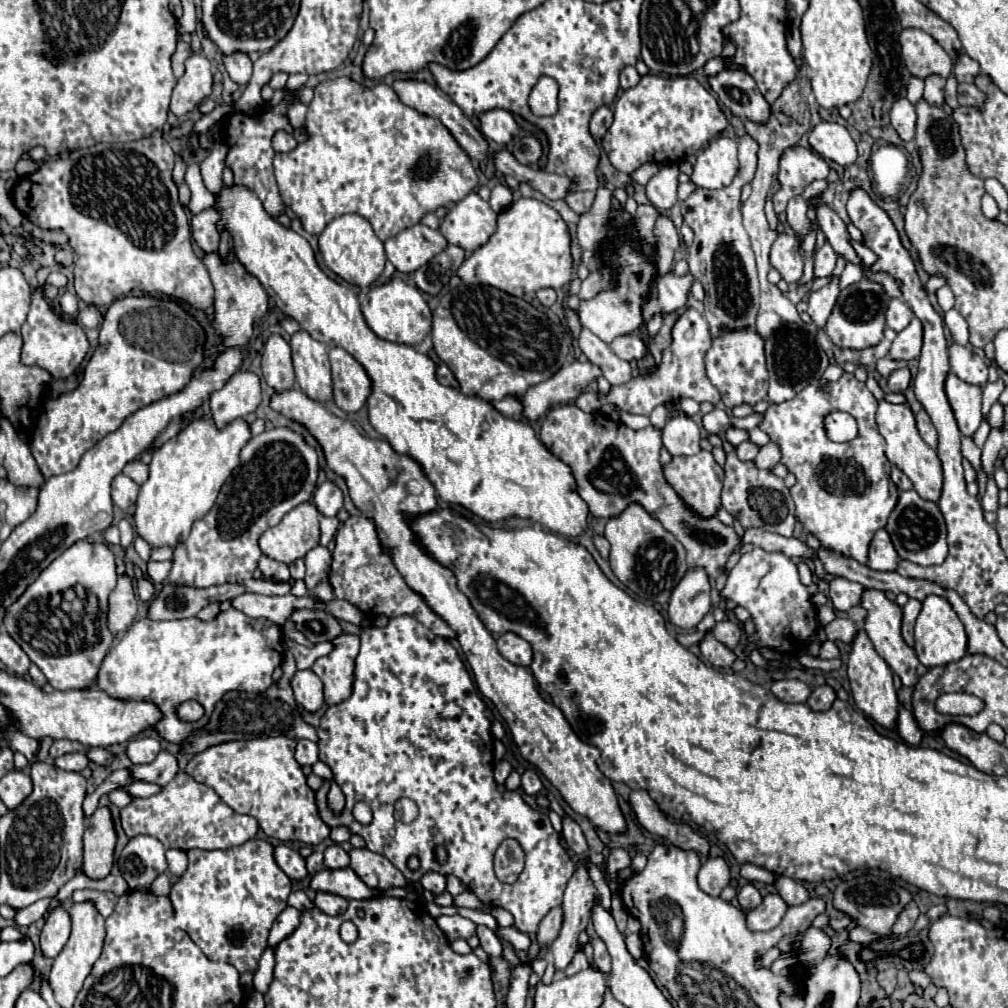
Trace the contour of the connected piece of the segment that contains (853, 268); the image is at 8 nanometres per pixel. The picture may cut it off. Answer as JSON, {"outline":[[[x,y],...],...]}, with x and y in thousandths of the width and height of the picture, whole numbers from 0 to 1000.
{"outline":[[[840,261],[838,269],[834,271],[834,277],[832,277],[832,285],[834,285],[834,287],[838,287],[838,285],[842,285],[844,281],[850,281],[854,275],[856,275],[854,267],[852,267],[850,263],[844,263],[844,261]]]}

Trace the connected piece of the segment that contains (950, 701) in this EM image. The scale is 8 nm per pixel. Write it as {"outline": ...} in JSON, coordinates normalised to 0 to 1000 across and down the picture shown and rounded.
{"outline":[[[936,688],[930,697],[930,705],[936,709],[967,709],[975,703],[975,695],[971,695],[965,689],[945,689]]]}

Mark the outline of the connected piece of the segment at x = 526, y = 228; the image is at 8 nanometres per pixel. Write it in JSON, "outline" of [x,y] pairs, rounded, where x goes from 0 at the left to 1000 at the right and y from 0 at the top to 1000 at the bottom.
{"outline":[[[517,195],[495,211],[491,231],[459,259],[453,275],[463,283],[487,283],[511,295],[531,291],[539,285],[557,287],[566,279],[568,257],[564,241],[563,221],[551,207],[533,197]]]}

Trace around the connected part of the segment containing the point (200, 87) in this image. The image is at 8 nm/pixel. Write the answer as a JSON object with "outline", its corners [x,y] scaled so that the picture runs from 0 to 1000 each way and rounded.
{"outline":[[[191,53],[184,61],[184,74],[176,80],[170,96],[170,110],[176,116],[191,110],[201,98],[205,98],[211,90],[211,72],[209,63],[203,55]]]}

